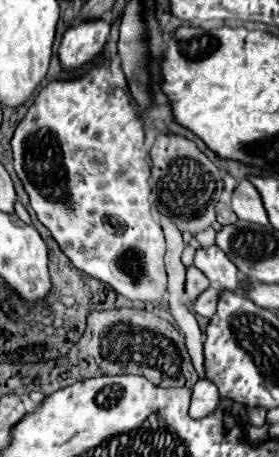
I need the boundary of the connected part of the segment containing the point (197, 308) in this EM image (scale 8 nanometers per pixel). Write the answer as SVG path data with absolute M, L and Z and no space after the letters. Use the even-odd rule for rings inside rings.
M206 288L198 298L196 298L196 304L194 304L194 312L200 314L200 316L206 316L206 318L212 318L214 312L216 312L216 302L220 298L220 290L216 288Z

